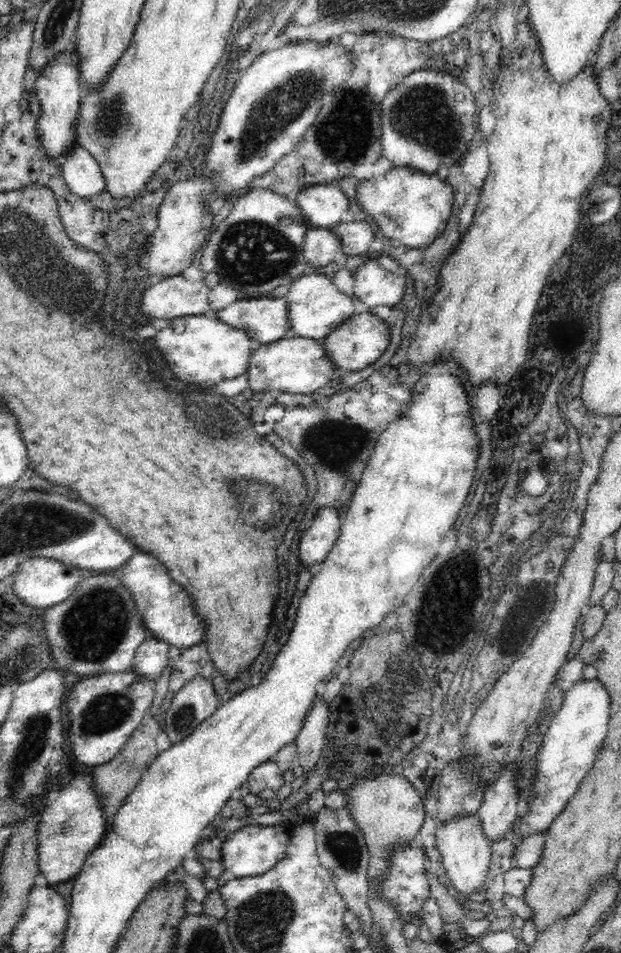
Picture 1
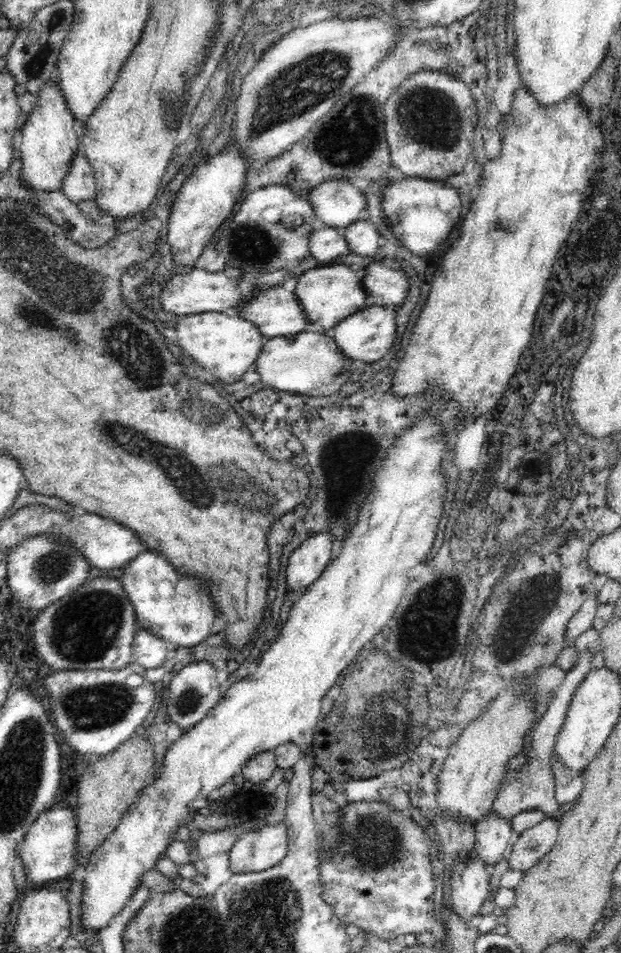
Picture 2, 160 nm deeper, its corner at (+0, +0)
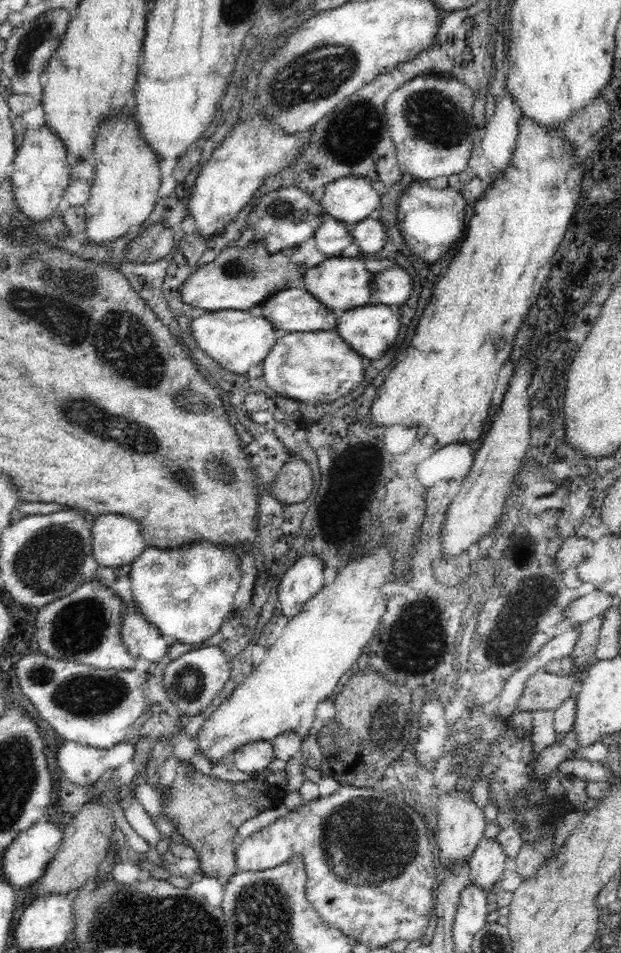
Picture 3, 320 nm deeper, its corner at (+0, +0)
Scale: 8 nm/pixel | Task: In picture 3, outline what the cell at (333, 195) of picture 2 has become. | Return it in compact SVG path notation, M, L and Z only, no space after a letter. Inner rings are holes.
M344 176L330 182L318 194L326 217L343 222L349 227L370 217L370 214L380 208L380 193L372 188L372 181L366 181L358 176Z

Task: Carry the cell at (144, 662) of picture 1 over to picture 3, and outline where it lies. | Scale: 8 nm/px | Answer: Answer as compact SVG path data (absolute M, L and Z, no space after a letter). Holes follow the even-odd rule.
M126 594L123 598L126 621L123 623L123 642L128 648L128 653L140 660L158 662L168 652L168 644L162 634L145 621L140 612L137 612L131 597Z

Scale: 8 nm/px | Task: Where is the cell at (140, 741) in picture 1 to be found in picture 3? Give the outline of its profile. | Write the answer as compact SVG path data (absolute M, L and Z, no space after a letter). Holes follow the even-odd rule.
M94 800L81 806L80 810L72 816L72 820L63 830L63 841L59 852L52 857L46 872L32 885L24 888L24 894L34 900L40 895L69 894L72 895L80 887L84 887L86 880L94 877L99 869L102 858L109 851L112 842L112 826L114 818L108 804L96 804Z

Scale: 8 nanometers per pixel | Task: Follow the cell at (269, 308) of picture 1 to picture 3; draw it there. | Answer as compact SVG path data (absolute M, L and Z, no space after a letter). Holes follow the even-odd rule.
M290 287L272 294L256 312L270 321L279 334L308 333L337 328L338 314L329 312L304 288Z

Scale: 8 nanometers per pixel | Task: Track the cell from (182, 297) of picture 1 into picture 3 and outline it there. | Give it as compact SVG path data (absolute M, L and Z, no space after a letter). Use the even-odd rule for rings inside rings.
M252 241L244 247L227 246L218 258L197 268L182 284L182 300L194 308L207 311L251 310L256 311L266 298L288 289L294 280L302 281L304 270L300 264L292 264L292 254L298 247L268 254L264 241Z

